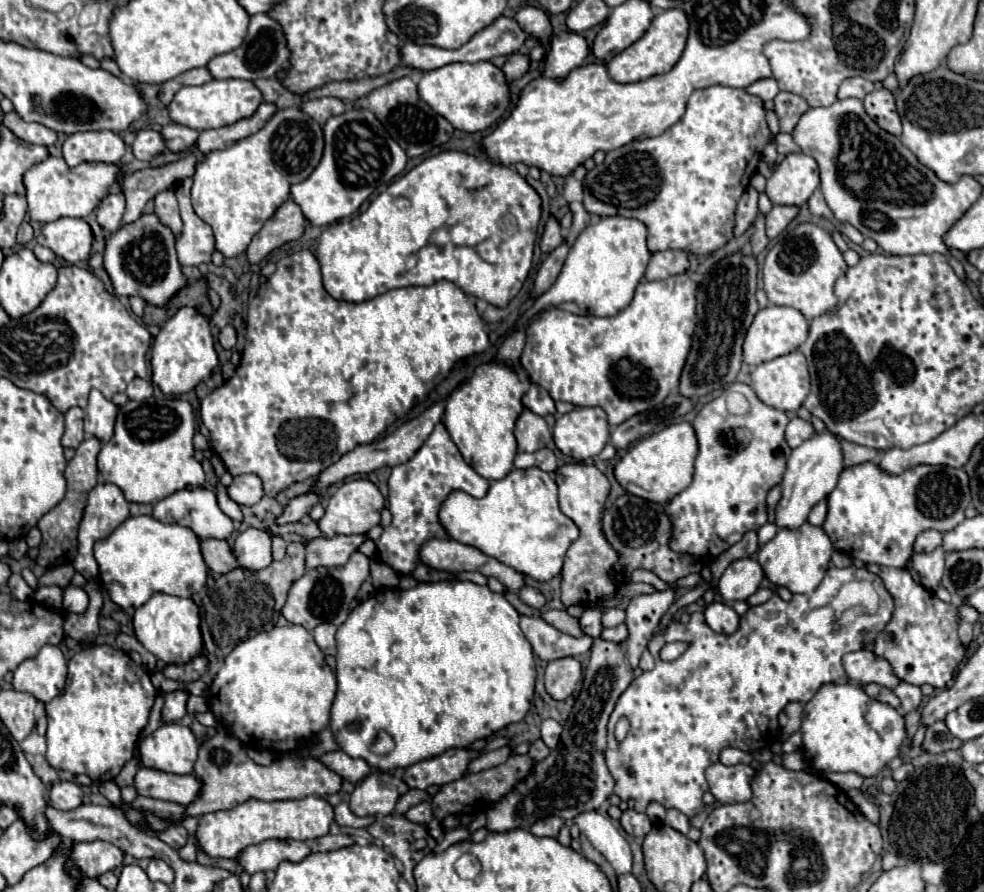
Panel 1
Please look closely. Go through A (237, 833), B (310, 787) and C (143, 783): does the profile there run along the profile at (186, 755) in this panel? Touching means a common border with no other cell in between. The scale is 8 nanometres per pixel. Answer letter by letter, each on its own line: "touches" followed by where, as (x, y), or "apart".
A: apart
B: touches (196, 757)
C: touches (167, 771)

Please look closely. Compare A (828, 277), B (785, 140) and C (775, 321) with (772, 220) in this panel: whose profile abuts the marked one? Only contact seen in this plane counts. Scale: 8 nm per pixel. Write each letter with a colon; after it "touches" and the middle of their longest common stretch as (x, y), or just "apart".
A: touches (780, 235)
B: apart
C: apart

